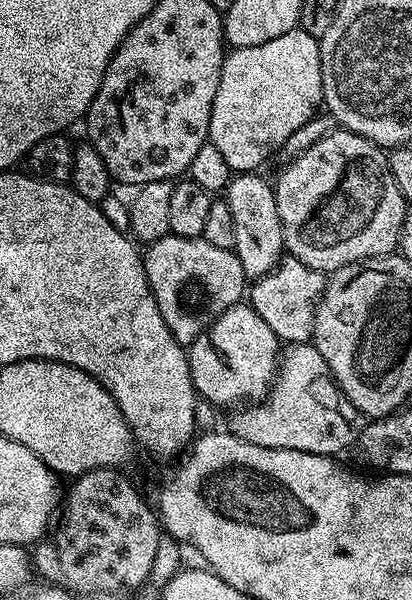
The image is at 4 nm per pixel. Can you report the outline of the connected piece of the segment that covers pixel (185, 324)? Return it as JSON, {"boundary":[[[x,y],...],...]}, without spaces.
{"boundary":[[[164,236],[144,249],[143,259],[159,314],[182,346],[192,344],[224,308],[242,303],[246,295],[247,277],[239,258],[231,248],[211,246],[204,238]]]}

